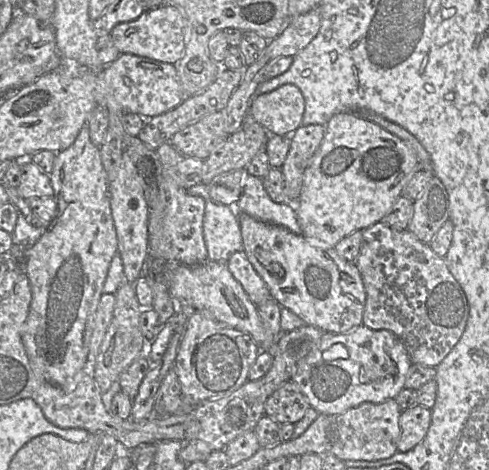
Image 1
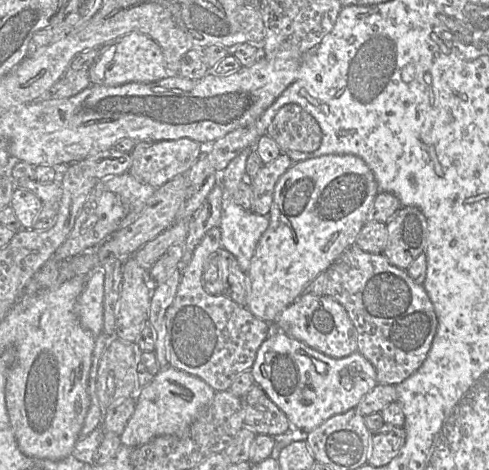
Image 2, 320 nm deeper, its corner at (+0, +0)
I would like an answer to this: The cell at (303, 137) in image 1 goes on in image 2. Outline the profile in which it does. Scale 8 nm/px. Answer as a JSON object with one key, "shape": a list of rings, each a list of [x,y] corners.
{"shape":[[[281,153],[274,161],[263,165],[254,178],[248,179],[253,190],[252,212],[269,215],[275,185],[292,164],[287,154]]]}

